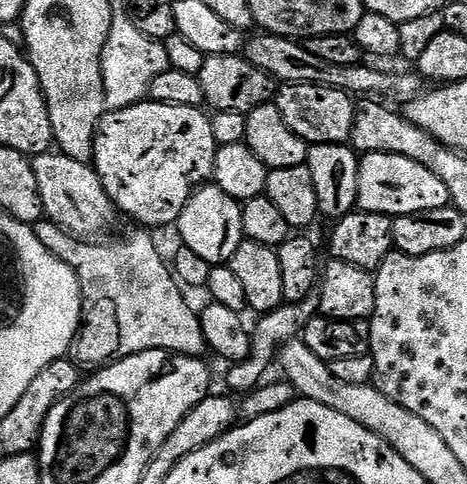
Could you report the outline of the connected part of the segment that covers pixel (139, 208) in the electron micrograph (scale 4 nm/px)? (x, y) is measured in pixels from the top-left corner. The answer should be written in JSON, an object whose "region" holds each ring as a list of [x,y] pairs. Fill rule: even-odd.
{"region":[[[149,99],[132,107],[107,112],[94,136],[92,164],[119,214],[127,213],[132,220],[142,224],[139,226],[149,227],[151,230],[158,229],[161,225],[173,226],[177,222],[191,195],[214,175],[214,160],[220,147],[216,139],[212,139],[210,117],[204,114],[202,109],[165,105]]]}

